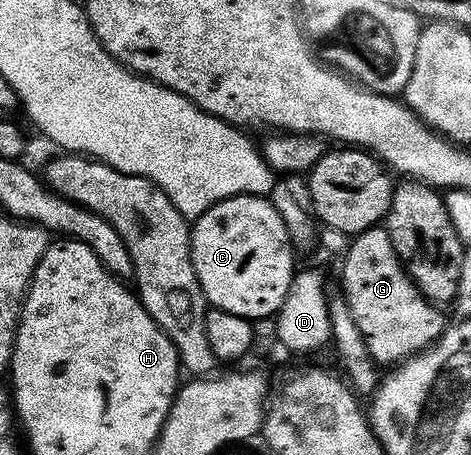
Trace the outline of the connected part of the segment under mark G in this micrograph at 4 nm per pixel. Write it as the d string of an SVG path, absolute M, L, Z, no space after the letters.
M384 226L358 232L350 239L341 261L343 298L355 322L359 322L367 350L378 366L396 366L431 347L443 335L447 316L413 283Z

